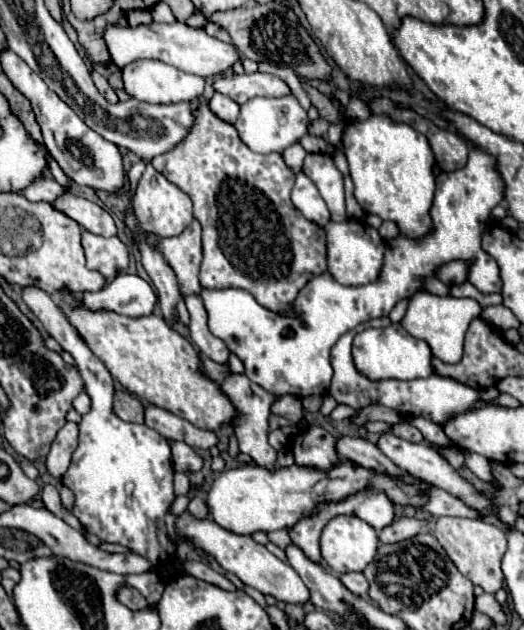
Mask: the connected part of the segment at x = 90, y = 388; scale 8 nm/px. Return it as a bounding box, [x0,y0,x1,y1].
[21,286,177,566]

